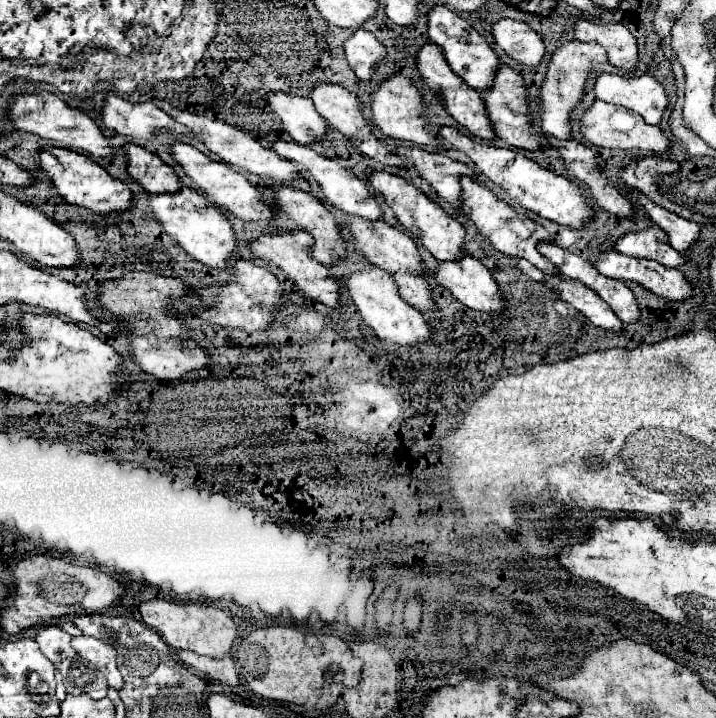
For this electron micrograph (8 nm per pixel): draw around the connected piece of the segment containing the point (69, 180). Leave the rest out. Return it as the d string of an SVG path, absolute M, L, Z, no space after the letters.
M39 148L37 150L37 162L39 162L39 172L45 174L49 182L53 182L53 188L63 196L65 202L77 204L83 208L89 208L97 214L109 214L115 210L127 210L131 206L131 190L111 178L103 166L93 162L85 154L77 154L67 148Z

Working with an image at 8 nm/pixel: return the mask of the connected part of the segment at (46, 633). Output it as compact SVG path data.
M39 626L35 636L41 652L53 662L59 664L63 658L75 658L77 652L71 648L71 636L63 632L59 626Z

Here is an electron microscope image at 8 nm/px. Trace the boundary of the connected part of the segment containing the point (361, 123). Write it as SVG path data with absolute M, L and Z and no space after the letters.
M317 82L311 88L309 98L327 124L339 130L347 140L355 140L359 150L369 150L371 146L371 156L377 152L387 152L387 148L383 148L383 144L371 134L371 128L361 114L361 102L355 94L337 84Z

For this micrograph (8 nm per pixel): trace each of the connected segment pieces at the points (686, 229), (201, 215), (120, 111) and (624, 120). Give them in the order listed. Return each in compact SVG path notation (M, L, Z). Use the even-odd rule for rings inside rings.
M653 204L653 210L649 210L649 218L667 234L669 244L679 252L687 254L691 248L691 242L697 240L699 236L699 228L695 222L681 218L673 212L667 212L657 204Z
M179 188L175 194L149 194L147 198L153 218L163 226L163 230L179 242L179 246L193 256L195 260L211 266L225 268L227 260L237 248L237 238L233 236L233 228L213 202L191 188Z
M105 92L105 104L101 108L101 120L107 128L129 136L131 140L151 138L151 134L157 128L171 128L177 132L185 132L191 136L191 132L179 124L175 124L175 118L171 118L167 112L157 108L151 100L133 104L125 98L117 96L115 92Z
M595 100L581 116L581 128L579 128L581 136L585 140L589 140L595 146L601 148L623 148L623 150L631 150L631 148L641 148L653 154L663 154L669 148L669 140L665 138L665 134L661 132L659 126L651 126L647 122L643 122L643 118L639 118L639 114L635 114L633 110L627 110L623 106L613 106L601 100Z

